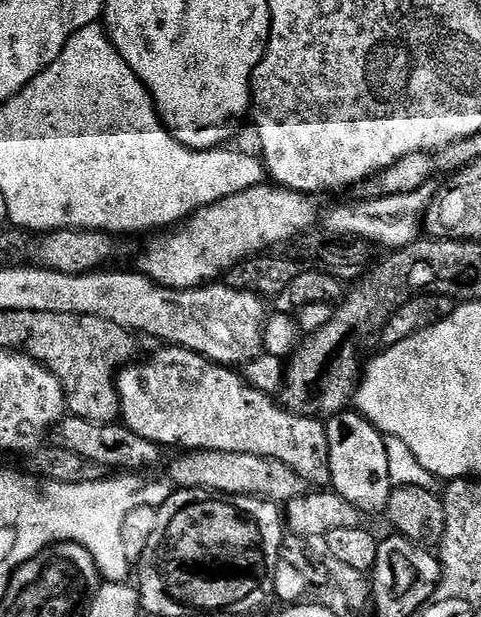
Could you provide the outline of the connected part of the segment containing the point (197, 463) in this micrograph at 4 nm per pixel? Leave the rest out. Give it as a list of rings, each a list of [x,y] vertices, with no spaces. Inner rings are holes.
[[[191,450],[179,453],[179,458],[170,466],[169,481],[175,487],[184,490],[209,490],[211,494],[231,494],[232,496],[244,496],[245,498],[259,498],[265,502],[285,504],[302,497],[307,493],[307,483],[292,468],[286,464],[280,464],[275,458],[264,456],[252,456],[244,452],[212,452],[211,450]]]

